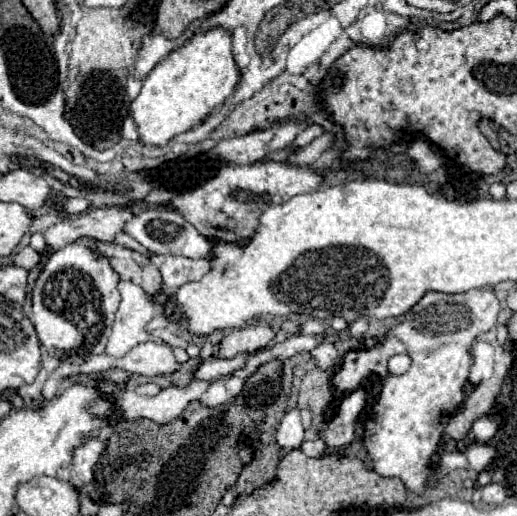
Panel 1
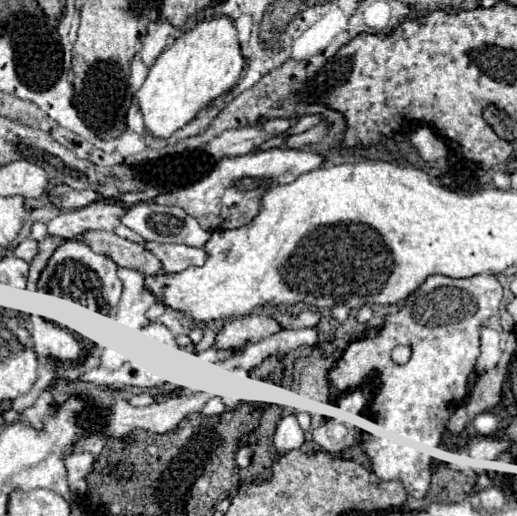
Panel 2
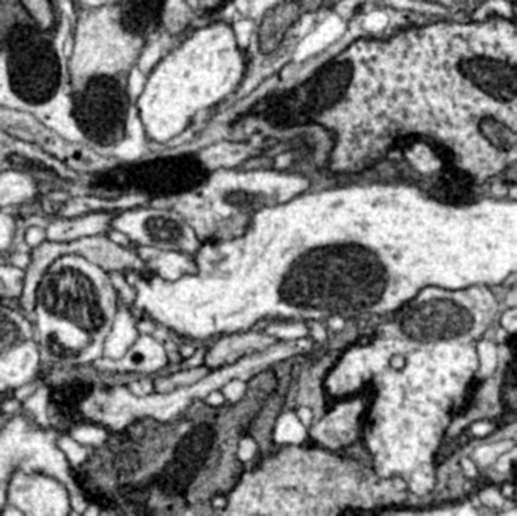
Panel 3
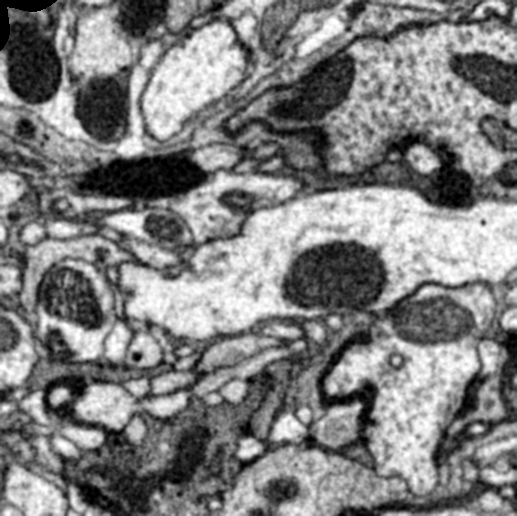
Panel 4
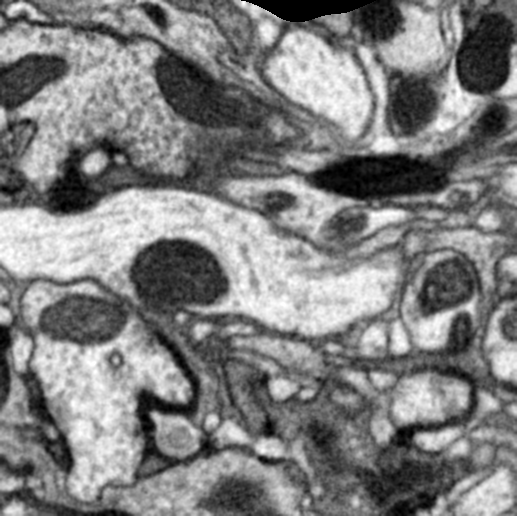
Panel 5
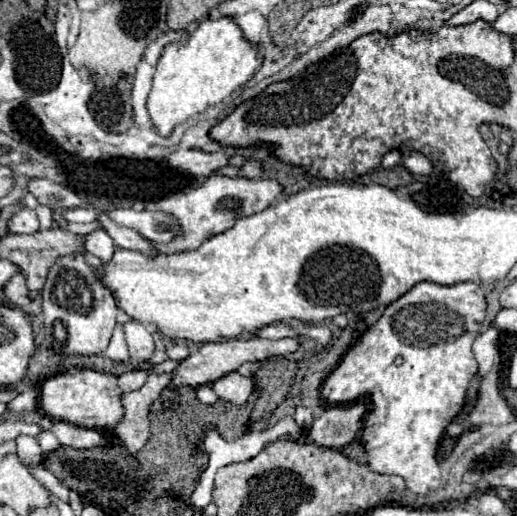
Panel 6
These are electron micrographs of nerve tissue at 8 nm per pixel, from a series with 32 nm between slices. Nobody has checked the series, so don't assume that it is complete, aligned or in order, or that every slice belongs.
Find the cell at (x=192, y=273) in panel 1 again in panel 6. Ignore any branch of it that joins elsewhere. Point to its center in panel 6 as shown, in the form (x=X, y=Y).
(x=128, y=239)

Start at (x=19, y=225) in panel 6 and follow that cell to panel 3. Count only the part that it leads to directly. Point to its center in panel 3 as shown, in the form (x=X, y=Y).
(x=35, y=235)

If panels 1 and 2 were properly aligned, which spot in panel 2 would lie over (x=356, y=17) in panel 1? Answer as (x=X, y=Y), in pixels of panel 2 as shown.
(x=359, y=9)

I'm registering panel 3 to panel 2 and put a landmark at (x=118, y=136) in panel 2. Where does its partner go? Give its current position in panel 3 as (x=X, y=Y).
(x=116, y=144)

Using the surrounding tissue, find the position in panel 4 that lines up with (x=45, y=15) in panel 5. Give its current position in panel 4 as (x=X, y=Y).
(x=466, y=13)

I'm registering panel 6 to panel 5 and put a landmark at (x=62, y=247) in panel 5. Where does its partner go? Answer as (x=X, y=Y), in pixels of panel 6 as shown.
(x=452, y=251)

